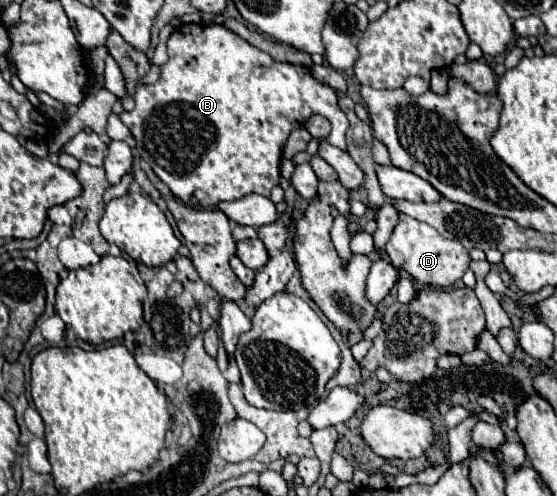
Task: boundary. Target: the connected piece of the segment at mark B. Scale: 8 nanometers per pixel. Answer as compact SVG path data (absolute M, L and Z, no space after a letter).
M179 25L173 35L167 41L167 53L169 59L167 63L161 67L161 77L151 83L151 85L141 85L137 87L133 99L135 99L135 109L133 111L123 111L119 115L119 119L131 129L135 141L137 141L137 151L141 155L141 159L145 159L151 169L157 173L157 177L171 189L171 193L175 197L179 197L185 205L191 207L215 207L219 201L237 201L249 193L259 193L263 197L269 197L271 189L275 185L279 185L279 165L281 165L281 155L283 155L283 145L289 137L289 133L297 127L301 127L313 113L319 113L323 117L327 117L331 121L331 135L329 135L328 142L343 151L347 151L347 143L345 143L345 131L349 127L349 121L345 117L345 113L339 109L337 105L337 95L329 85L319 83L311 71L307 67L301 65L291 65L291 63L277 63L273 61L267 53L263 53L261 49L249 45L247 41L239 39L235 33L231 33L227 27L223 25Z

